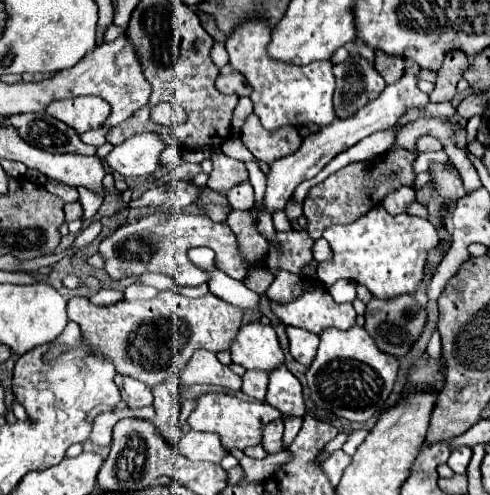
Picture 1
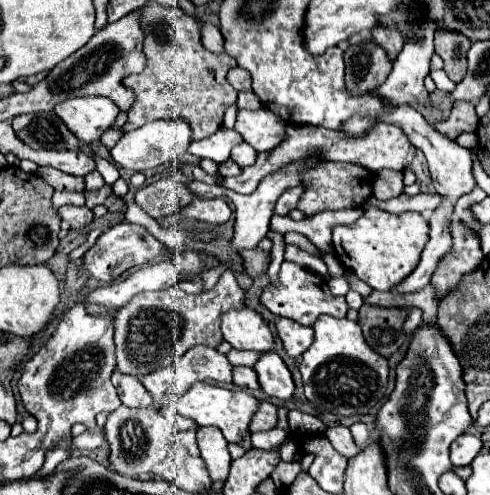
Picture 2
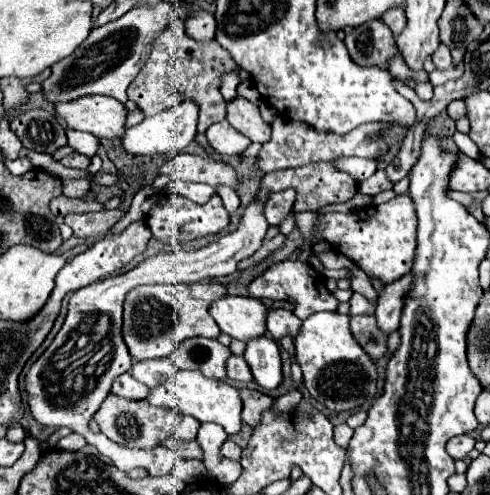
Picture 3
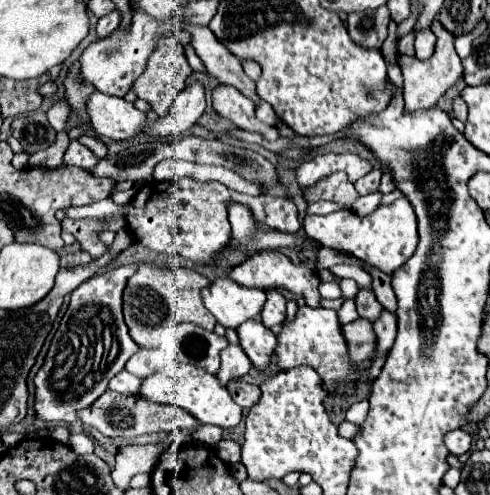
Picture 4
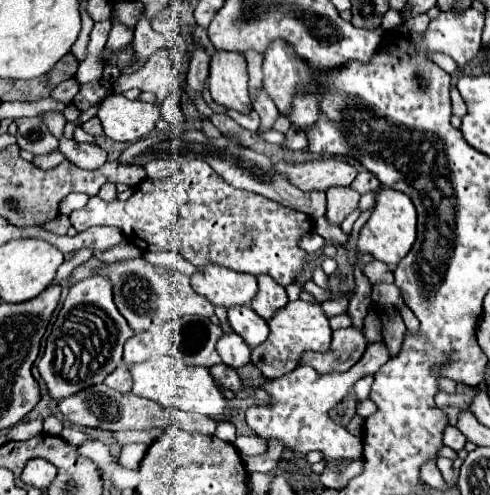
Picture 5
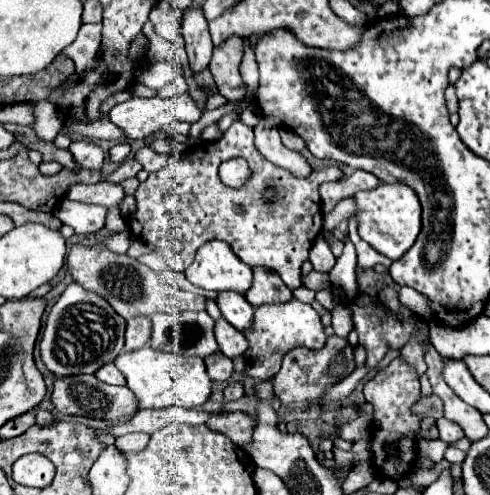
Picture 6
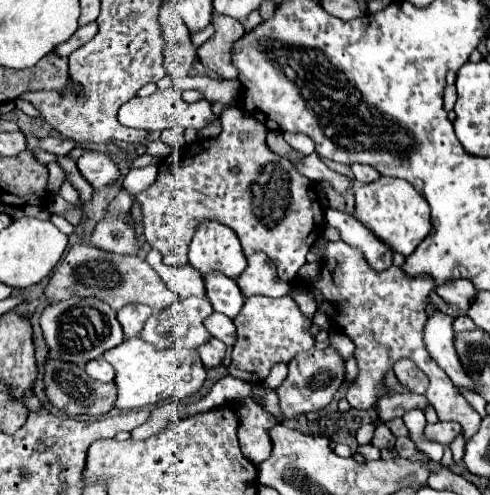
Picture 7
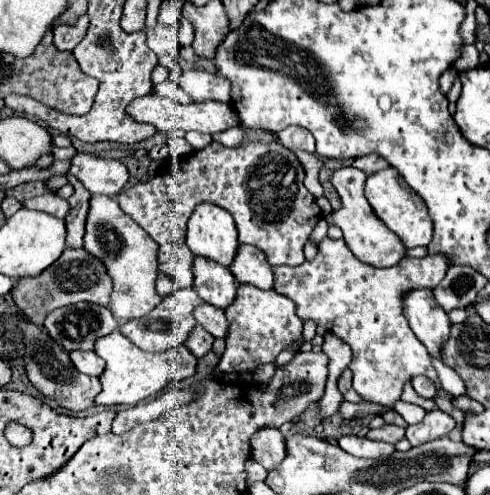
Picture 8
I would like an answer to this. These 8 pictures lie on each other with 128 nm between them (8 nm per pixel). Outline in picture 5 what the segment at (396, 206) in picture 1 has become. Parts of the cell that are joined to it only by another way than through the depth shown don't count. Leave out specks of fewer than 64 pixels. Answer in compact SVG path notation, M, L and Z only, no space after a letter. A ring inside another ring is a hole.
M362 170L362 172L356 176L356 180L352 182L352 188L358 190L360 194L366 194L366 192L378 188L378 186L380 186L378 178L376 178L372 172L368 172L368 170Z

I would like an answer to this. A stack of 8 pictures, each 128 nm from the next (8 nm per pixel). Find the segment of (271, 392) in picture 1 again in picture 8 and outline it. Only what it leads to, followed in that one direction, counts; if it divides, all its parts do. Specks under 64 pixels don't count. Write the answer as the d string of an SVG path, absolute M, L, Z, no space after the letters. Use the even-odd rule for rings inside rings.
M198 256L194 258L194 288L204 302L226 310L236 298L238 282L222 264Z

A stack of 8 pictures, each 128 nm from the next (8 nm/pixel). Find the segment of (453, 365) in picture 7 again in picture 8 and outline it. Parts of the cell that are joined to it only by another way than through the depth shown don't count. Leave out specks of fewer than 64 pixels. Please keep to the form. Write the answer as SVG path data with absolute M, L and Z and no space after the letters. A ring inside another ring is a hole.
M432 290L408 292L404 296L404 314L410 322L412 332L426 346L430 356L442 360L442 344L450 336L450 318L436 304Z

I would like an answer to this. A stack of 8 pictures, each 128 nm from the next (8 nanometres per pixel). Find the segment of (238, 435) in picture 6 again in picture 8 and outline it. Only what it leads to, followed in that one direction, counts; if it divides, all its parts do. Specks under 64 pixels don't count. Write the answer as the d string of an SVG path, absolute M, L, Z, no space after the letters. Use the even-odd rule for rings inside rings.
M274 426L260 428L250 438L250 448L252 458L266 470L272 470L276 464L280 464L280 460L284 460L284 436Z

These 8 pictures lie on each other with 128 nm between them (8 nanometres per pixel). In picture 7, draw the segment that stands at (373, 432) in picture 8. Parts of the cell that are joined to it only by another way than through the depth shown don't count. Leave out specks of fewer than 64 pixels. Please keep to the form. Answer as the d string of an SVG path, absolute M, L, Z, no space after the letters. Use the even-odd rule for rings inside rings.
M378 426L376 428L376 432L374 432L374 440L372 440L372 444L376 446L376 448L392 448L394 446L394 442L396 442L396 438L394 438L394 434L386 428L386 426Z

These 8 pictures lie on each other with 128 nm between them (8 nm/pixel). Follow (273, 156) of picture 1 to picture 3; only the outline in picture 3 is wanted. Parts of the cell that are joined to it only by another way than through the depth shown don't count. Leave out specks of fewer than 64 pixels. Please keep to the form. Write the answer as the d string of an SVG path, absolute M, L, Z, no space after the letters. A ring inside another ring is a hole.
M236 98L236 100L228 102L228 116L226 118L232 124L232 128L236 128L244 136L248 136L252 142L264 144L270 140L272 128L268 122L262 120L256 104L252 104L244 98Z

